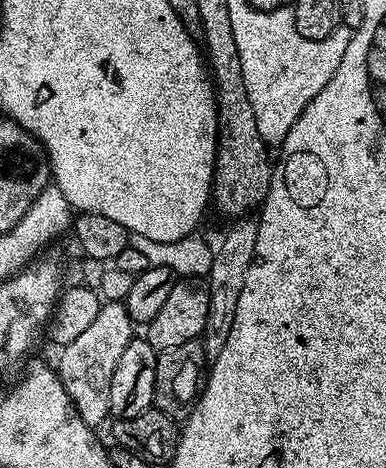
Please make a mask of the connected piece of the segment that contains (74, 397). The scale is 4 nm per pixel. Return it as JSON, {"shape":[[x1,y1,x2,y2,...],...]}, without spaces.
{"shape":[[105,301,101,304,94,323,78,335,68,345,59,350,60,362,54,368,60,375,62,387,70,395,76,413,83,421,93,427,100,427,110,417,110,379,114,379,114,367,122,359,122,351,134,340,134,323,130,319,127,307,119,301]]}

